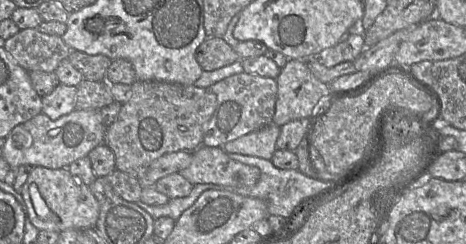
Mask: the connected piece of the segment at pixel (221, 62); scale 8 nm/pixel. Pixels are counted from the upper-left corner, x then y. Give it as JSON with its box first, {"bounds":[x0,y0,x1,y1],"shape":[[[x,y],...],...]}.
{"bounds":[195,37,241,71],"shape":[[[207,37],[196,49],[195,58],[204,71],[213,71],[241,59],[222,37]]]}

